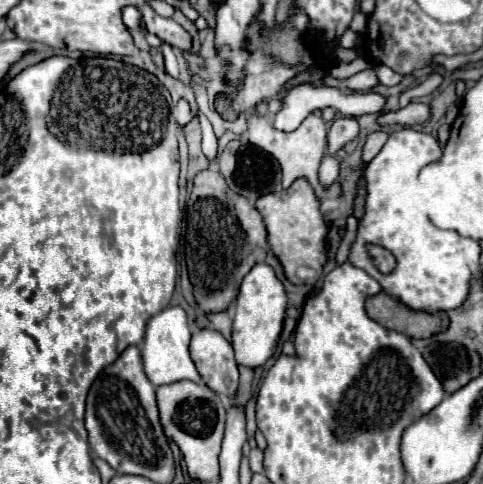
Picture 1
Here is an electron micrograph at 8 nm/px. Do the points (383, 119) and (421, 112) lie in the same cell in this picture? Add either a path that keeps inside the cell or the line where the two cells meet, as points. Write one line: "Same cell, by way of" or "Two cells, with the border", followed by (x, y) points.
Same cell, by way of (402, 117)

